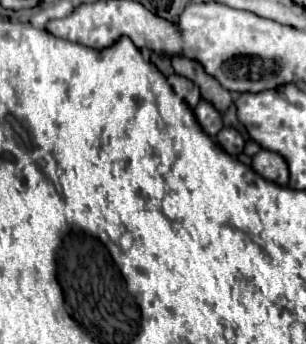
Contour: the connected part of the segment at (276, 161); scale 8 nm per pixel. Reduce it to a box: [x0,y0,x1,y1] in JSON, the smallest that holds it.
[252,149,290,185]

